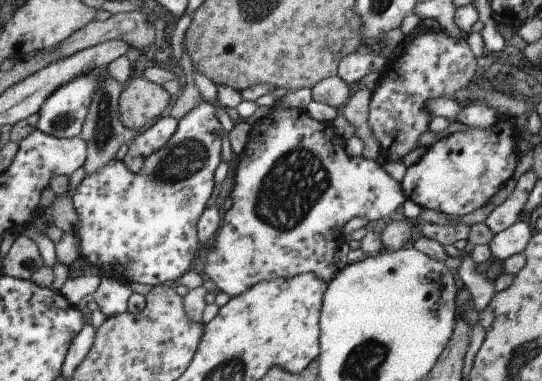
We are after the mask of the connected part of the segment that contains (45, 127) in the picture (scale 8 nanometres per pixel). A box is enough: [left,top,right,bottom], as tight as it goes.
[36,67,109,138]

